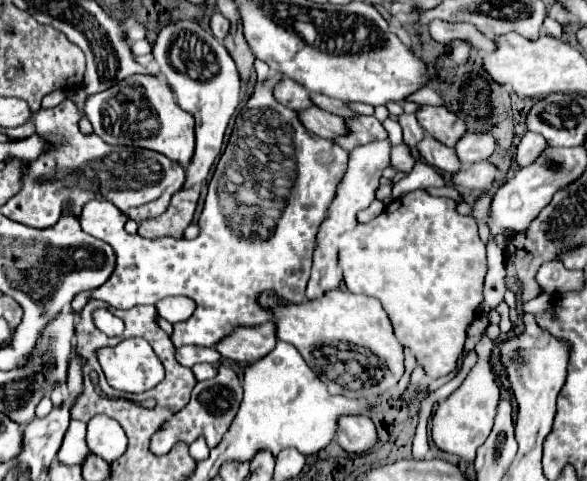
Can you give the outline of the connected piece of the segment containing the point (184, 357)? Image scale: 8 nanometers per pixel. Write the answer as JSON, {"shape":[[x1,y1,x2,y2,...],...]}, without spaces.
{"shape":[[184,345,176,353,178,363,184,367,194,367,196,363,212,363,216,365,220,361,220,353,212,347,198,347,198,345]]}

